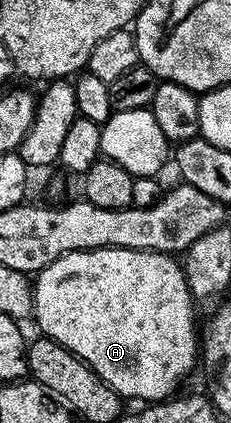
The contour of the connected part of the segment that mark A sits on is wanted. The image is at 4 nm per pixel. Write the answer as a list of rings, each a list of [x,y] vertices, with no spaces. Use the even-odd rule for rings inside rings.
[[[79,250],[73,254],[62,256],[54,260],[45,270],[39,271],[34,278],[34,322],[40,325],[39,333],[45,338],[62,344],[74,356],[82,359],[92,371],[114,392],[120,394],[121,399],[141,398],[144,404],[158,403],[177,393],[176,385],[198,366],[198,330],[192,327],[192,304],[194,297],[188,290],[188,278],[184,275],[184,267],[171,254],[159,254],[153,250]]]

